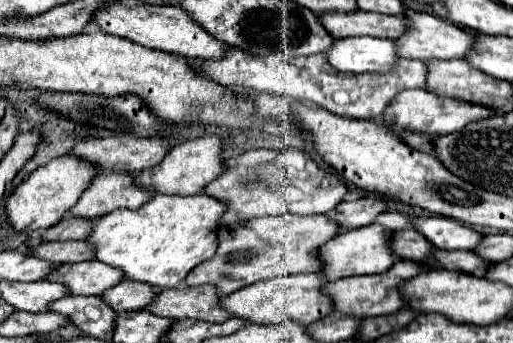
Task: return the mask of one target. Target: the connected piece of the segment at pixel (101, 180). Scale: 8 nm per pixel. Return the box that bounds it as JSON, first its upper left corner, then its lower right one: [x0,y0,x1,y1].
[69,171,153,219]

